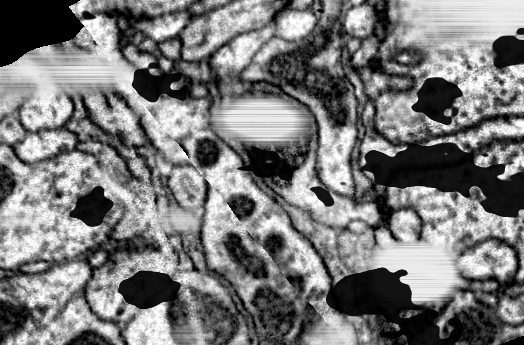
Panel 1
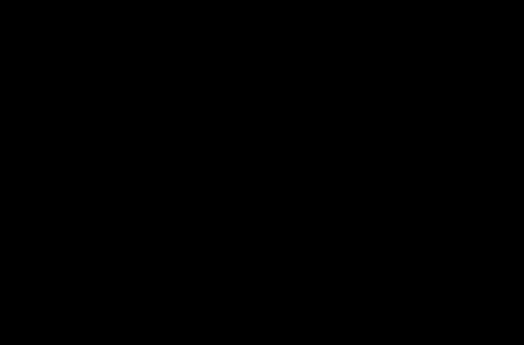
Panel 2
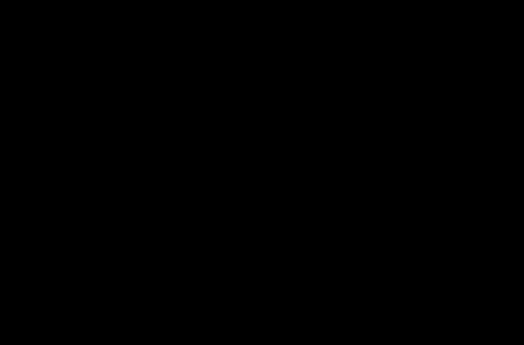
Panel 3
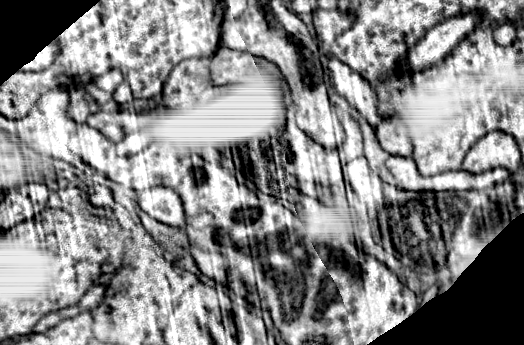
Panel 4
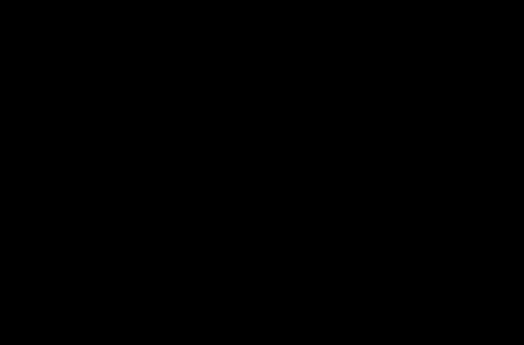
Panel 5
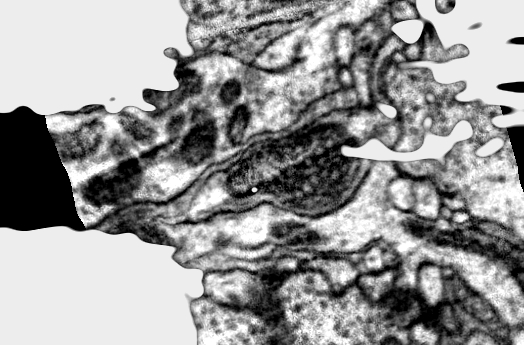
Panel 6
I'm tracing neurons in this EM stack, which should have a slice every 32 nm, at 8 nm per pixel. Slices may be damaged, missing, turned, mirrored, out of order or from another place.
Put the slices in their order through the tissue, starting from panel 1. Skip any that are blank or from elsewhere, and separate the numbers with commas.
1, 4, 6

